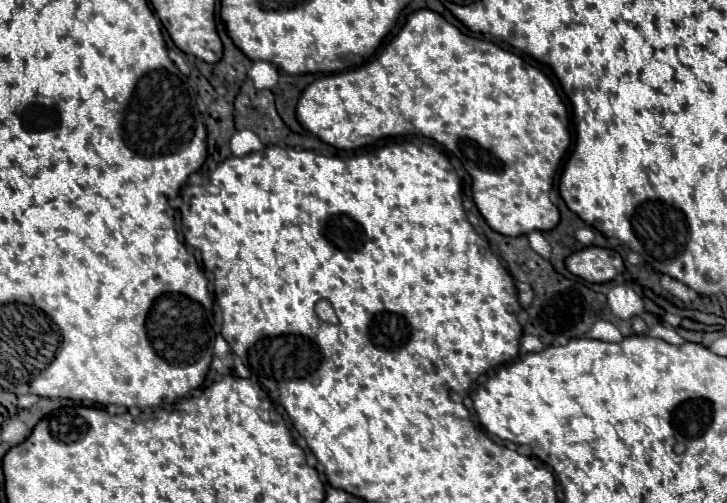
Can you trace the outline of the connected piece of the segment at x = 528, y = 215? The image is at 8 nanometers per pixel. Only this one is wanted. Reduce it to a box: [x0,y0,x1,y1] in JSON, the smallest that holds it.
[296,9,570,237]

